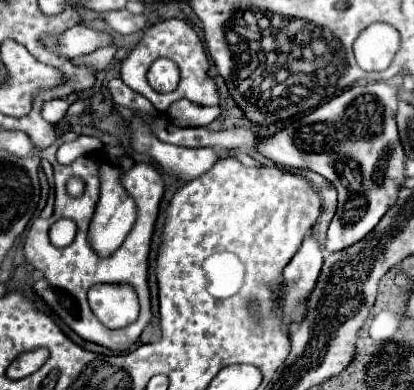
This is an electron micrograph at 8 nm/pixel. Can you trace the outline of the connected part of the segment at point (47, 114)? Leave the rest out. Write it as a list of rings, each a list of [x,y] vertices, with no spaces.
[[[48,100],[48,102],[44,102],[42,116],[44,116],[44,120],[46,120],[46,122],[56,124],[56,122],[66,114],[68,106],[70,106],[70,104],[68,104],[66,100]]]

